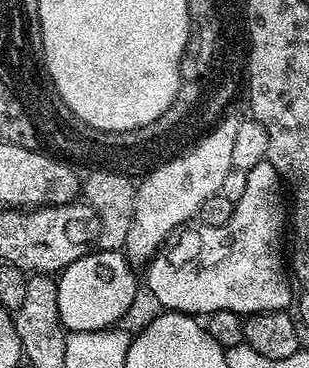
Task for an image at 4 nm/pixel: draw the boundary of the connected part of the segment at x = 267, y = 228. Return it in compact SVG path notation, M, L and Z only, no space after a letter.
M266 160L254 164L254 168L247 172L246 192L242 192L242 198L235 203L234 212L226 224L185 225L175 234L170 234L160 253L147 263L148 286L165 311L207 316L216 310L229 310L247 316L267 310L288 310L293 305L293 283L286 273L286 194L282 189L282 179L274 164Z

